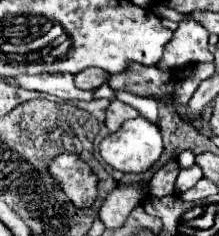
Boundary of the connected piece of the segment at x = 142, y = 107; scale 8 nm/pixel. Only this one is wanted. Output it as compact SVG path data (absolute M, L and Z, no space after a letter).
M120 91L116 97L118 97L120 101L124 101L124 103L128 103L128 105L132 105L142 117L146 117L146 119L152 121L152 123L156 123L156 119L158 119L158 109L160 109L160 105L170 105L170 103L172 103L170 97L164 97L164 99L138 97L138 95L130 95L130 93L124 93L124 91Z

